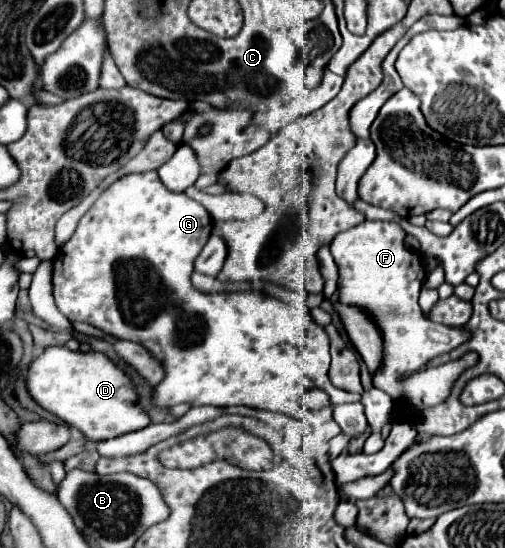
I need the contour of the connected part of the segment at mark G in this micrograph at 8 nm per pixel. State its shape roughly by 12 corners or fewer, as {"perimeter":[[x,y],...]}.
{"perimeter":[[127,174],[53,260],[69,320],[143,344],[157,406],[297,404],[329,382],[309,306],[205,294],[209,212]]}

